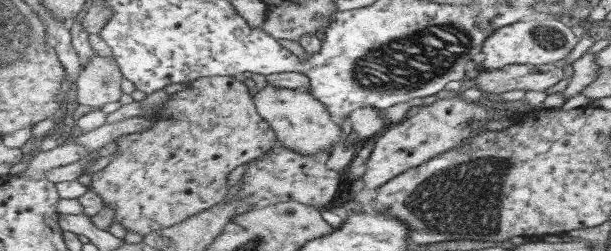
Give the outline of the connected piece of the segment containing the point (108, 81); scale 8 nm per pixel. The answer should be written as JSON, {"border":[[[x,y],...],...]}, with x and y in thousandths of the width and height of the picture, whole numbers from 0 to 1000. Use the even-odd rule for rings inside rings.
{"border":[[[155,219],[129,307],[129,410],[155,438],[167,438],[170,418],[190,410],[203,386],[200,335],[206,327],[203,287],[187,219]]]}

